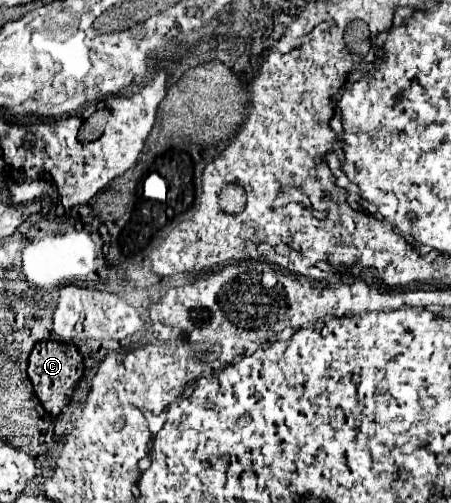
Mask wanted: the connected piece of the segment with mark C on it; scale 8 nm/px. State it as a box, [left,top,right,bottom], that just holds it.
[29,342,85,418]

